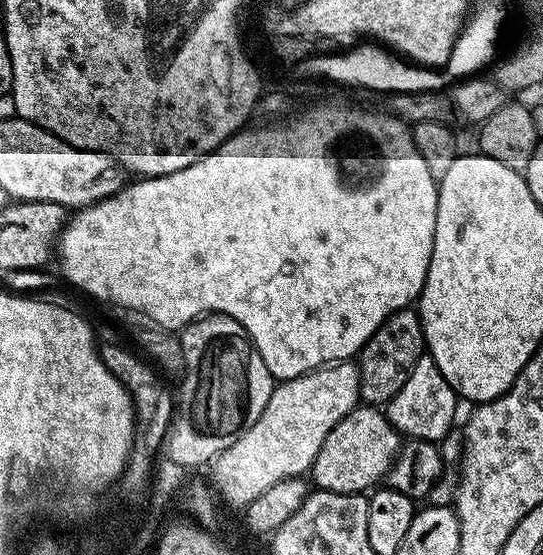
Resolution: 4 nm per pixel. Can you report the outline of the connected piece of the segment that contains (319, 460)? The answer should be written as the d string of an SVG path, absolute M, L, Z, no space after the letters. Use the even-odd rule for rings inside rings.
M380 407L352 408L342 420L335 422L335 430L323 438L323 446L319 446L319 454L315 454L311 469L312 483L322 492L368 493L386 479L402 445L401 433L395 430L395 426L391 426Z

